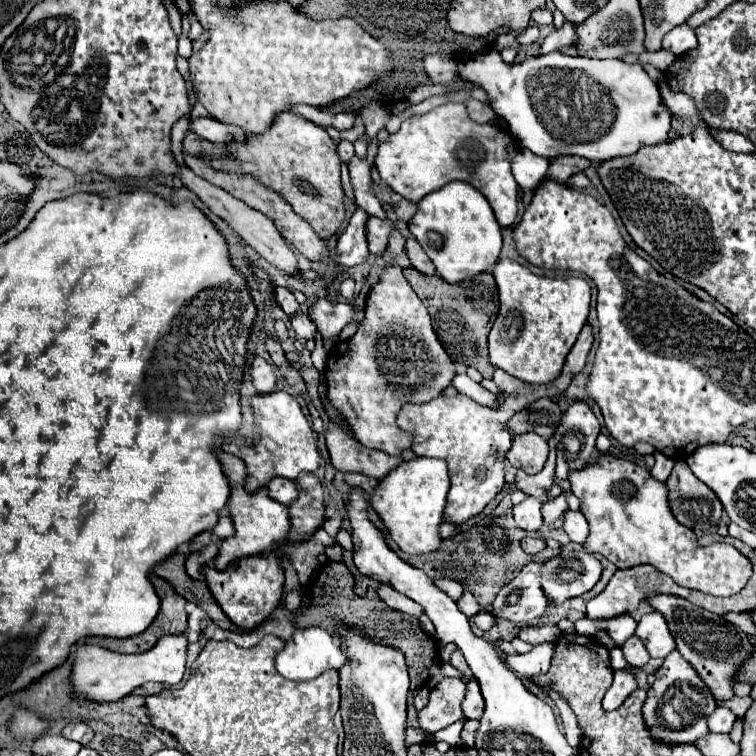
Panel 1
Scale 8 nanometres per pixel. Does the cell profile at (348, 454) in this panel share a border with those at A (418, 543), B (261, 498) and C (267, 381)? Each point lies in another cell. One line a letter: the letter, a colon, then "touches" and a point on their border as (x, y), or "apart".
A: touches (392, 471)
B: apart
C: apart

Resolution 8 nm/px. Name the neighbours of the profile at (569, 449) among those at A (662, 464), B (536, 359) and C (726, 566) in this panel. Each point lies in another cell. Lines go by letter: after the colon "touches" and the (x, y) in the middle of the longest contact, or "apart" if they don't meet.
A: apart
B: apart
C: touches (578, 470)

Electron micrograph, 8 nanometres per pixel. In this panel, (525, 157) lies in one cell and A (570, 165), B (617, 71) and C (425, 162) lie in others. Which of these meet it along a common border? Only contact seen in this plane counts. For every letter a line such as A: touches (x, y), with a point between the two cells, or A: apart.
A: touches (548, 169)
B: touches (534, 153)
C: touches (511, 169)

